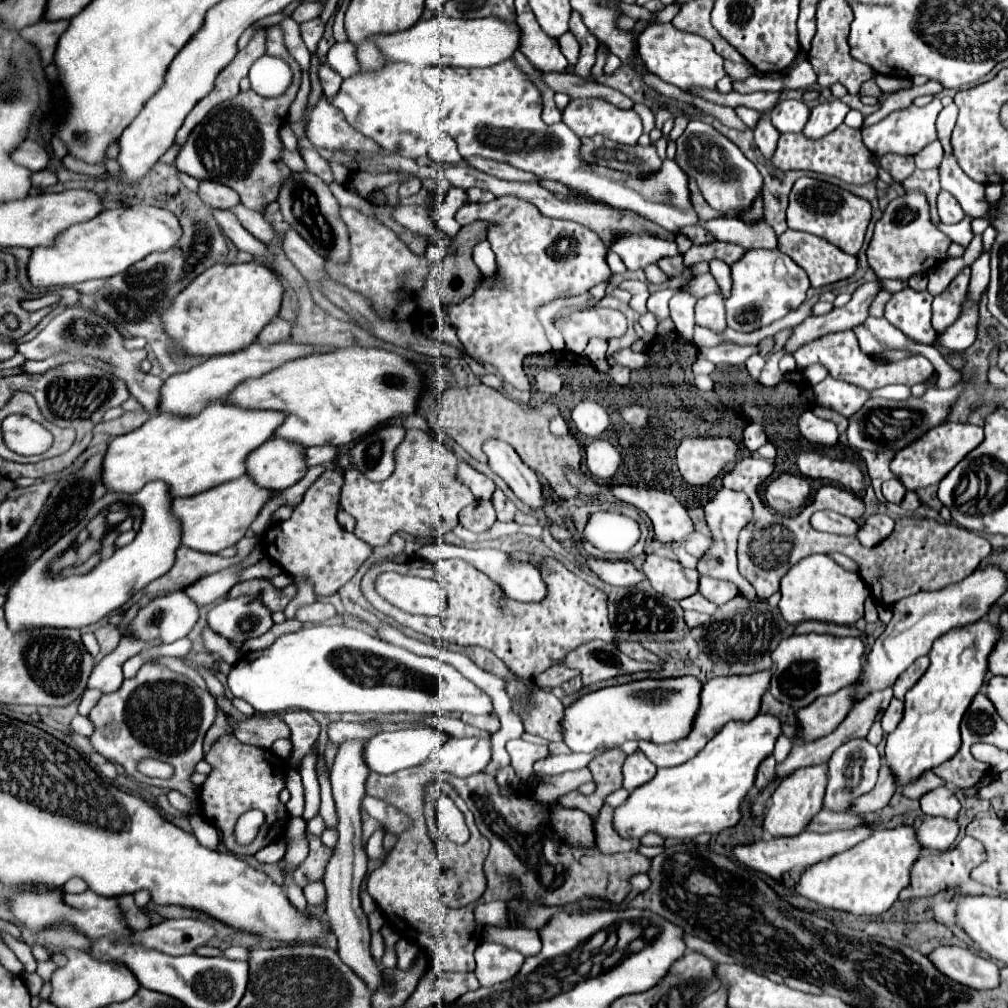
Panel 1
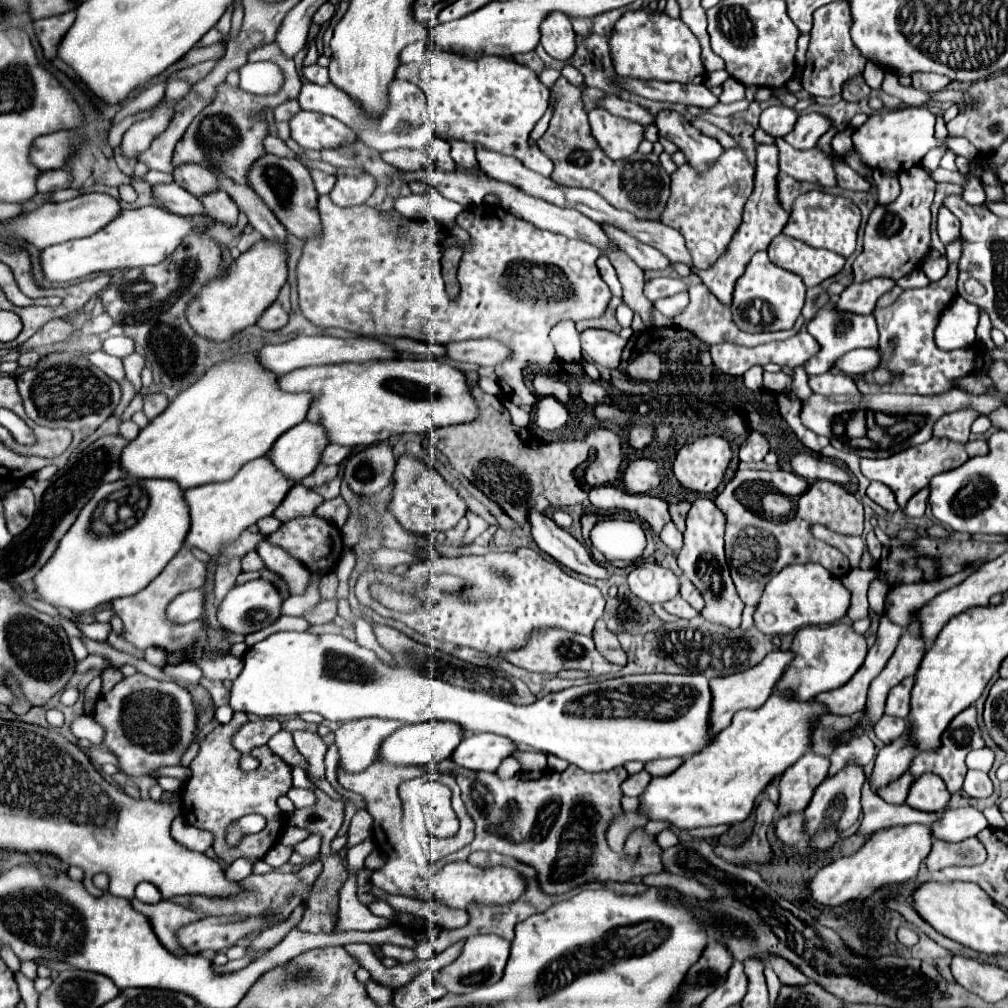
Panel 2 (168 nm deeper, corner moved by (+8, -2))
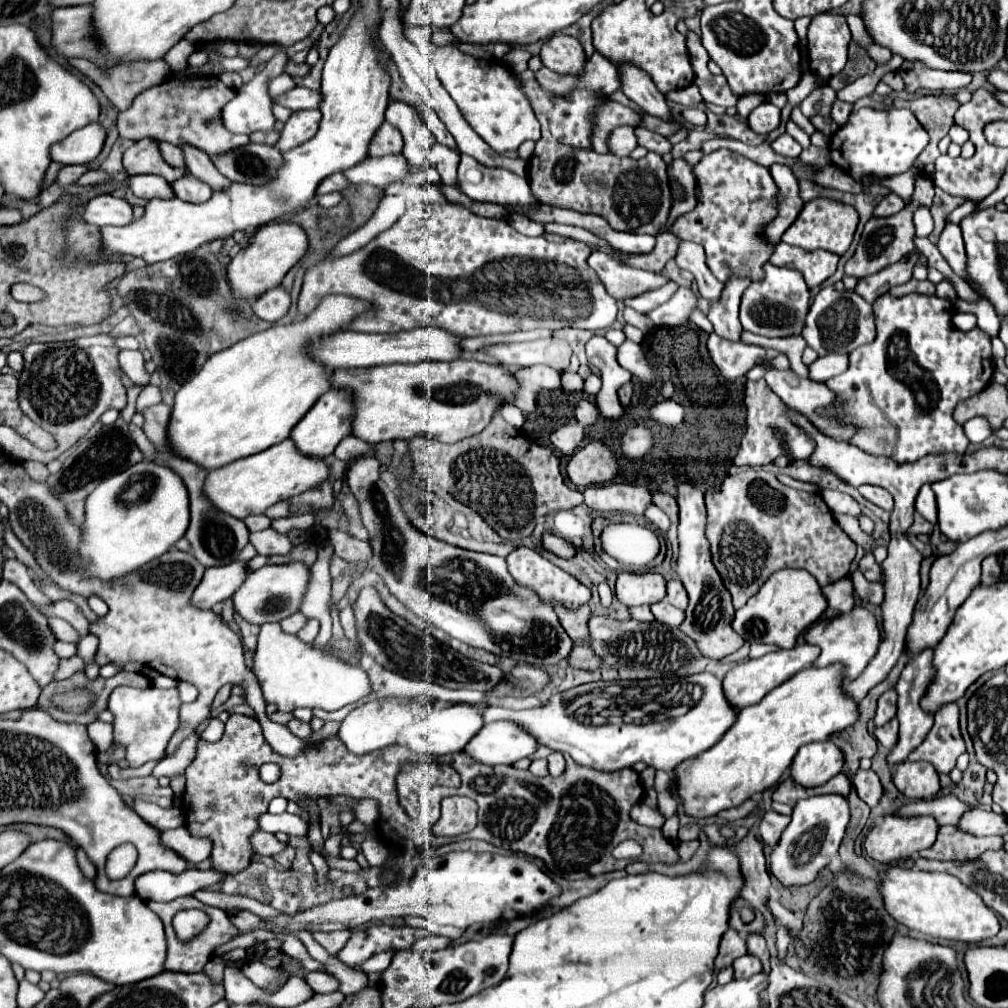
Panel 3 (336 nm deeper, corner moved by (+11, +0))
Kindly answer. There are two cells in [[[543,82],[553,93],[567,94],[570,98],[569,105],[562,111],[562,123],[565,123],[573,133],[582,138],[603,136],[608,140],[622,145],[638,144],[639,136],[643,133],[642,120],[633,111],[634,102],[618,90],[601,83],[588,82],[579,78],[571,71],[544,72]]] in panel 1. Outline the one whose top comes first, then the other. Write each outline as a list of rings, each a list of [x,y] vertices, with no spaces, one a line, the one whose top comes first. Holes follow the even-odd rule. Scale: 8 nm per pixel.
[[[571,71],[568,73],[544,72],[543,82],[553,93],[567,94],[570,99],[600,97],[608,100],[617,108],[632,109],[634,106],[634,102],[618,90],[601,83],[588,82],[576,74],[572,74]]]
[[[600,97],[570,99],[569,105],[562,111],[562,123],[573,130],[579,139],[600,135],[622,145],[638,144],[637,140],[643,133],[642,120],[633,109],[617,108]]]

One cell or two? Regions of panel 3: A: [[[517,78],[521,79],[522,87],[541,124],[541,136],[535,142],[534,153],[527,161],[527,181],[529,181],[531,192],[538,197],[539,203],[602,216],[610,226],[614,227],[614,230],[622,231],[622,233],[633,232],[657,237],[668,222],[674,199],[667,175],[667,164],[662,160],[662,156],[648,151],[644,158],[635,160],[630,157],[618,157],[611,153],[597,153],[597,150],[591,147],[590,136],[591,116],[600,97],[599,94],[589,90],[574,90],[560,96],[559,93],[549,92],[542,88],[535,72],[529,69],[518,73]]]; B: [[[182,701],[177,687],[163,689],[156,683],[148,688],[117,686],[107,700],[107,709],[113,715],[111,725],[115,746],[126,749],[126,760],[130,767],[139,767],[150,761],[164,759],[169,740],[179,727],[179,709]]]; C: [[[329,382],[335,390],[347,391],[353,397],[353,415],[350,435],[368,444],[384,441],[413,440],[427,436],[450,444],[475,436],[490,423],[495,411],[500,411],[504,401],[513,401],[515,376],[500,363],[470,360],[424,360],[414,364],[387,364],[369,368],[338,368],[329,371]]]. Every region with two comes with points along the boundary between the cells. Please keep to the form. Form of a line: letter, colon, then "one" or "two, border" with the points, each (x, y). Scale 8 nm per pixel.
A: two, border (559, 95), (553, 101), (553, 105), (547, 113), (550, 133), (565, 144), (590, 147)
B: one
C: one

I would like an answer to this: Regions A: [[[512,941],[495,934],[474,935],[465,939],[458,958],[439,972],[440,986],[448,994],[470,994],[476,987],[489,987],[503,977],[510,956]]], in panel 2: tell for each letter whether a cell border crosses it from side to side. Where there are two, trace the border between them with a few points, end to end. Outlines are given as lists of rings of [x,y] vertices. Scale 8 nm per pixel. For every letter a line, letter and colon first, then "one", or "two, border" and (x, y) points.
A: one

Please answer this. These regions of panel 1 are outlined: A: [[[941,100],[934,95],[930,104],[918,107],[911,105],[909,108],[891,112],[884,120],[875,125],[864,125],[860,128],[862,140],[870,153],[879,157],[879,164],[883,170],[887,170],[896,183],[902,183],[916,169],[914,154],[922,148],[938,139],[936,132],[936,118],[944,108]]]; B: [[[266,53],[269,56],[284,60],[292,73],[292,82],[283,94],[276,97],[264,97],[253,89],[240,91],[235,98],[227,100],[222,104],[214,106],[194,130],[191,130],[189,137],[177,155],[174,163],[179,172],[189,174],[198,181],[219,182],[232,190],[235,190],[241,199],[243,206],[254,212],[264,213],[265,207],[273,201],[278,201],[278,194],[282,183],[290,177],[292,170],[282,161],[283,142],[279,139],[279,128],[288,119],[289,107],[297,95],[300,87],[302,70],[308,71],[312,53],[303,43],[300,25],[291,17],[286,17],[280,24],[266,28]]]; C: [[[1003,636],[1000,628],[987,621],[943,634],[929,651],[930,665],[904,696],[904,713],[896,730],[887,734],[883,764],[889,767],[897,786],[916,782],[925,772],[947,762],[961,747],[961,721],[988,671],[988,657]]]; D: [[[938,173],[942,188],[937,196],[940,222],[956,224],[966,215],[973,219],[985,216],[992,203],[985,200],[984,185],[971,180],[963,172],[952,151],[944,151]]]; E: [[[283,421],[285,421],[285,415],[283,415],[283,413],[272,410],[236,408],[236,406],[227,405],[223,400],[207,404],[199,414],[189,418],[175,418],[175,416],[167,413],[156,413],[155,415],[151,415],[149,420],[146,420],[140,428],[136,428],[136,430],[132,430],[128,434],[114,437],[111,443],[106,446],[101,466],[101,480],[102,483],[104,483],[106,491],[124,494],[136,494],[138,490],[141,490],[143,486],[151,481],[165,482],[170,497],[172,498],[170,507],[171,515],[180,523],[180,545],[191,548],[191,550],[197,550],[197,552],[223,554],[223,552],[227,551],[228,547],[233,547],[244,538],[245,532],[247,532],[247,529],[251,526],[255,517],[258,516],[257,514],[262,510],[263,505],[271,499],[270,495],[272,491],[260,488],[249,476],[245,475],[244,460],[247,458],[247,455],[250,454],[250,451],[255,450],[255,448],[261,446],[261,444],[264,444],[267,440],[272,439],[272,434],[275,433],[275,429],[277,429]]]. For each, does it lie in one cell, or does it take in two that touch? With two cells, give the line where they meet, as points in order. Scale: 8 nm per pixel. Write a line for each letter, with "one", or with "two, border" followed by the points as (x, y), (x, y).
A: two, border (913, 155), (887, 152), (879, 157)
B: two, border (278, 25), (282, 32), (286, 50), (302, 69)
C: one
D: two, border (941, 189), (945, 189), (966, 214)
E: two, border (244, 475), (224, 481), (201, 493), (189, 497), (174, 497), (172, 499)

